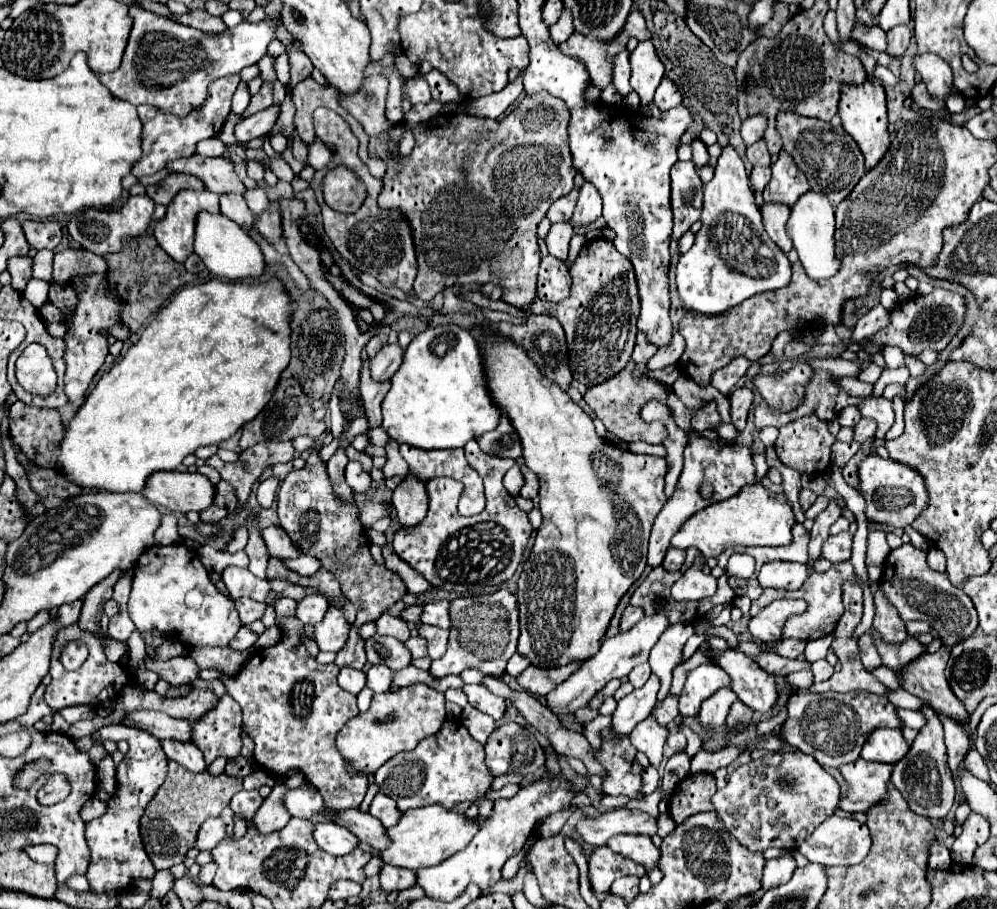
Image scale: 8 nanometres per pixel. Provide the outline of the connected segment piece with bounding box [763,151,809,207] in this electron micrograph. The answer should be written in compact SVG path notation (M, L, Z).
M785 151L779 153L779 159L773 163L773 177L763 191L765 201L775 201L783 205L793 205L801 195L809 191L809 181L803 171L797 169L793 157Z

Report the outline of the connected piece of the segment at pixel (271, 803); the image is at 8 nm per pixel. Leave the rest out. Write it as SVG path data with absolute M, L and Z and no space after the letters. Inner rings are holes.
M279 783L273 787L271 795L265 797L263 805L255 815L255 825L261 833L273 833L277 829L283 829L289 823L291 817L289 813L285 813L285 805L281 805L281 797L285 797L287 791L289 787L285 783Z

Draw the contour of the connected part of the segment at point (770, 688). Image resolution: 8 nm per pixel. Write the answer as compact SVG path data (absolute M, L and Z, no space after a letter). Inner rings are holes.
M727 649L723 653L709 651L709 657L731 675L733 691L747 707L759 713L773 711L779 699L775 675L767 673L751 657L735 649Z

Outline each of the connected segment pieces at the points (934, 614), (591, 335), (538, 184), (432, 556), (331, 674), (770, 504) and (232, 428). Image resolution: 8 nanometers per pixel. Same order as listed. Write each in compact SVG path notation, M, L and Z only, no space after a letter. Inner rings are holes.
M911 543L901 545L889 553L883 565L883 577L879 581L879 589L885 593L889 603L899 611L899 615L907 615L911 619L923 619L933 625L937 637L943 639L943 645L953 647L957 641L969 637L977 627L977 611L973 601L955 587L947 573L933 571L927 561L927 551L915 549Z
M597 237L583 245L579 257L571 267L571 277L571 295L565 301L553 305L551 313L561 321L565 329L573 377L585 383L587 387L593 387L621 373L631 361L637 335L639 293L635 287L635 273L631 261L625 255L617 253L615 245L605 237ZM609 285L609 303L593 305Z
M541 91L537 95L527 95L523 101L519 101L519 105L513 109L513 113L509 113L501 123L497 123L495 119L481 119L481 117L473 117L473 115L437 115L425 123L421 123L417 129L413 129L415 133L415 149L411 155L401 157L399 165L395 167L395 163L389 159L389 143L391 139L383 137L373 137L369 143L369 155L371 157L379 157L385 162L387 159L387 169L385 177L383 177L383 189L379 193L379 207L381 209L395 209L401 211L411 227L413 233L413 243L415 243L415 253L417 253L417 277L413 283L413 289L417 293L417 297L421 301L431 301L437 293L441 293L443 289L451 287L451 285L485 285L485 283L493 283L499 285L503 289L503 301L521 309L529 309L529 305L533 303L533 299L537 297L535 293L535 283L537 283L537 269L539 269L539 245L537 245L537 225L539 221L545 217L547 209L551 207L553 201L557 201L559 197L567 195L573 189L573 175L575 175L575 167L571 163L571 153L569 153L569 143L567 143L567 123L569 123L569 109L561 99L555 99L553 95ZM461 169L467 169L469 175L465 177L465 173Z
M475 439L465 445L465 455L469 465L483 477L487 493L485 511L473 517L461 517L457 505L463 491L462 483L449 477L437 477L427 481L427 517L413 527L401 527L393 539L393 549L403 561L417 569L433 587L455 593L469 593L483 587L495 589L507 583L517 571L533 531L527 513L517 507L515 499L501 483L505 471L511 469L515 461L483 453Z
M287 619L281 623L281 633L287 633L285 639L281 639L277 645L259 649L257 655L247 663L247 667L237 677L221 677L219 681L225 685L227 695L231 695L243 709L243 731L253 739L255 749L253 757L255 761L269 773L277 773L279 777L285 777L289 771L299 771L305 775L309 785L313 785L327 807L331 809L357 809L367 793L367 777L365 773L355 773L349 769L349 763L341 757L335 745L335 737L341 731L341 727L359 713L357 699L349 691L341 689L337 683L339 667L335 663L319 665L315 657L307 653L303 645L293 645L293 635L299 635L303 631L301 621Z
M763 453L753 455L757 481L753 485L745 485L741 493L713 503L707 509L693 515L671 539L671 545L677 549L697 547L705 557L719 557L721 549L733 545L759 545L759 547L781 547L793 541L791 529L795 525L795 515L789 499L783 493L773 493L761 485L762 477L768 472L768 464Z
M211 279L203 285L191 285L181 289L167 307L159 311L159 315L151 321L151 325L141 333L139 341L129 347L129 351L111 367L109 373L105 373L95 389L87 395L85 403L79 407L75 417L71 419L69 427L65 429L65 437L59 443L59 457L57 467L61 469L61 475L65 475L69 481L77 483L83 489L101 489L101 491L143 491L147 485L147 479L157 471L173 471L177 465L183 463L183 459L191 453L195 453L199 447L205 445L219 445L221 441L227 441L239 427L243 427L247 421L255 419L259 411L269 403L273 389L279 381L281 371L289 365L291 349L289 349L289 317L293 313L293 305L283 289L283 285L273 279L269 283L239 283L239 281L219 281Z

